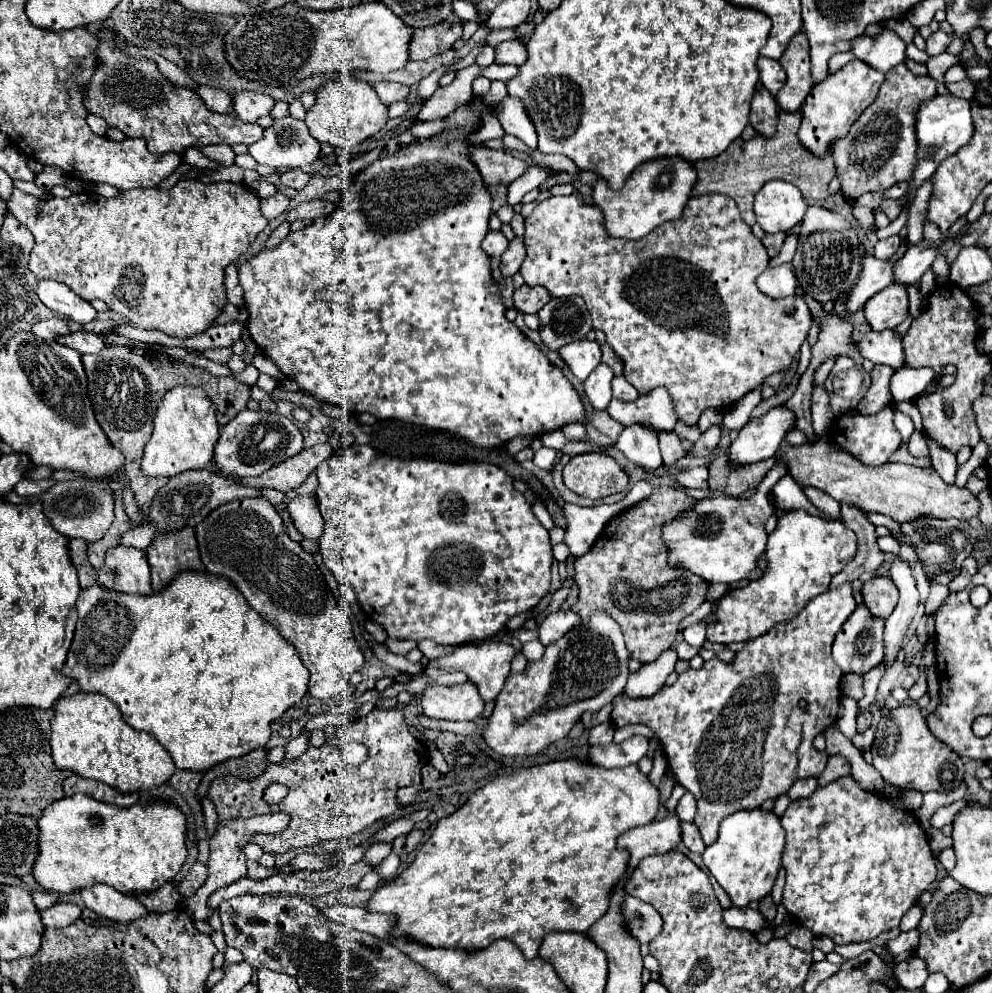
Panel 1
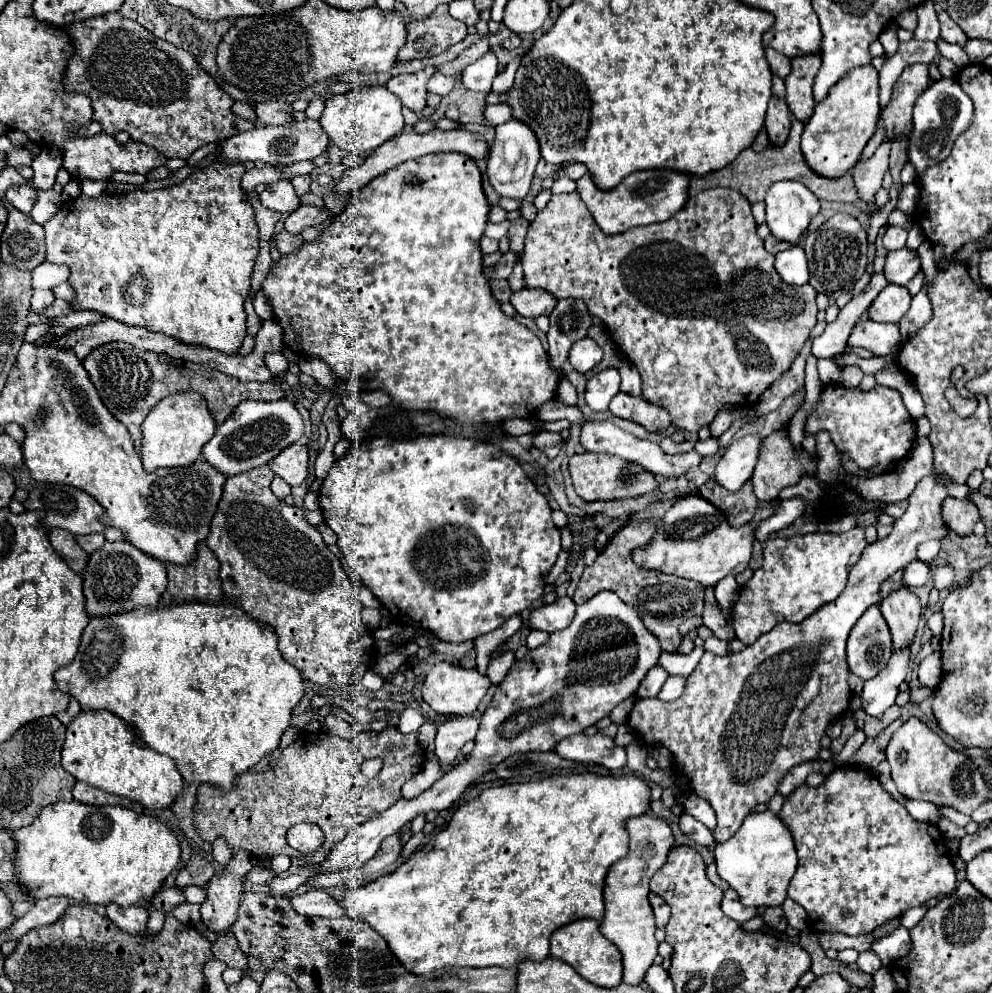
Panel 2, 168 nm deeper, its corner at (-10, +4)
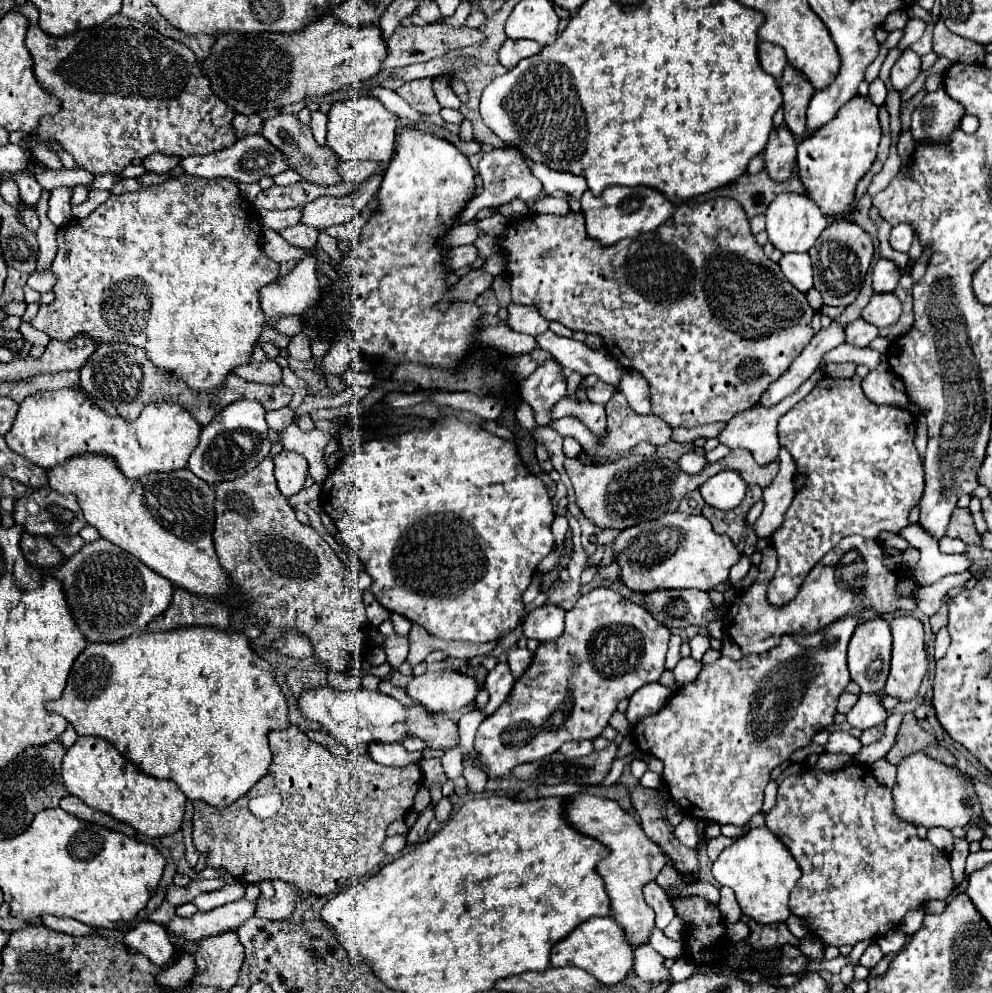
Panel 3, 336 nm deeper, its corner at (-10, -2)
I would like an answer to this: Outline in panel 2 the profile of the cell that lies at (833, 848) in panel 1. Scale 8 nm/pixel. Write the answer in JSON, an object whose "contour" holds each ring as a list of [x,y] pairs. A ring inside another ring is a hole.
{"contour":[[[841,766],[817,788],[801,784],[789,796],[785,796],[785,804],[777,816],[793,834],[799,856],[797,874],[789,884],[787,896],[807,910],[809,928],[819,934],[867,934],[887,920],[899,918],[911,906],[921,906],[931,898],[949,896],[955,892],[957,876],[939,828],[935,824],[917,822],[911,818],[905,806],[883,790],[873,772],[865,772],[857,766]],[[843,910],[849,910],[851,914],[843,918]]]}

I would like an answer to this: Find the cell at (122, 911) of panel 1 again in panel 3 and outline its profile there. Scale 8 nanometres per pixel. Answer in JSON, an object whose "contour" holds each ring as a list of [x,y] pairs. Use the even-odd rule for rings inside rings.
{"contour":[[[143,920],[135,928],[123,934],[123,944],[133,948],[135,952],[145,954],[153,964],[163,966],[169,964],[175,948],[169,940],[167,926]]]}

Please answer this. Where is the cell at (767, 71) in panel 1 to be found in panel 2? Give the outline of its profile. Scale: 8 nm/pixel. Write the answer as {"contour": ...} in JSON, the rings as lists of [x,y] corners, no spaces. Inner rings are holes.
{"contour":[[[765,48],[765,58],[767,58],[769,68],[771,68],[773,74],[777,74],[779,78],[787,78],[787,74],[791,70],[791,60],[785,54],[781,54],[773,48]]]}

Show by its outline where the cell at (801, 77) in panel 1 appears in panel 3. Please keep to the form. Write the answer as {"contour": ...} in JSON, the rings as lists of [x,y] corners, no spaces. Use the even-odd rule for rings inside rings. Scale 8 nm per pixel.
{"contour":[[[787,66],[783,78],[777,82],[783,92],[783,108],[785,108],[785,126],[795,134],[803,136],[807,128],[807,106],[815,92],[811,82],[803,78],[803,72]]]}

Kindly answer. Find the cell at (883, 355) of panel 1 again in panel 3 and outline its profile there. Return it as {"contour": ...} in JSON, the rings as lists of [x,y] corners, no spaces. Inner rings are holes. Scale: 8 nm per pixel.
{"contour":[[[863,318],[847,324],[845,332],[847,332],[847,342],[853,346],[869,346],[879,336],[879,330],[873,324],[865,322]]]}

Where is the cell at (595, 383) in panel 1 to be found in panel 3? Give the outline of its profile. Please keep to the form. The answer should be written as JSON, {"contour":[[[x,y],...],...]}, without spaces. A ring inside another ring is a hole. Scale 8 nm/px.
{"contour":[[[601,380],[595,386],[587,388],[587,398],[593,404],[601,404],[601,406],[605,406],[613,398],[613,394],[615,394],[615,386],[611,386],[607,382],[601,382]]]}

